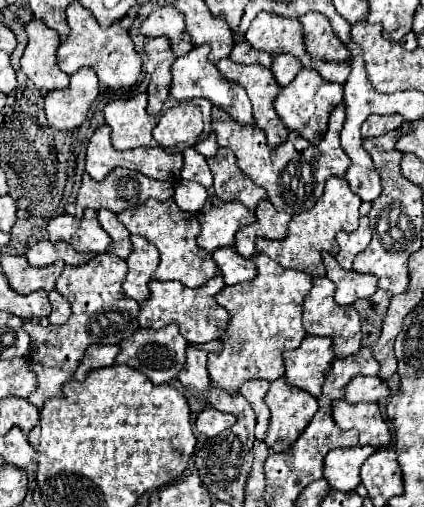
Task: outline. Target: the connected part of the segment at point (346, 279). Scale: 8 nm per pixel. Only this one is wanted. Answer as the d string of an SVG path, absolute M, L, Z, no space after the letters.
M321 253L327 277L335 283L335 299L339 305L351 305L357 299L371 297L377 291L377 277L361 275L355 271L345 271L331 253Z

